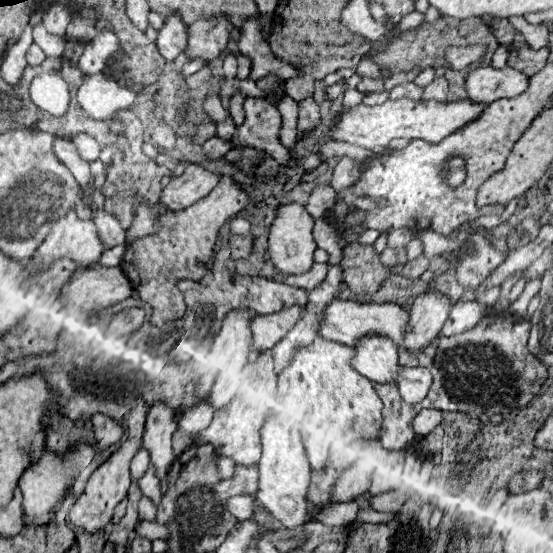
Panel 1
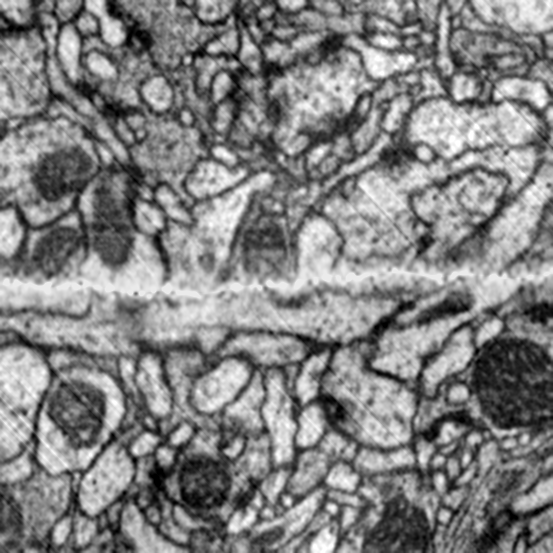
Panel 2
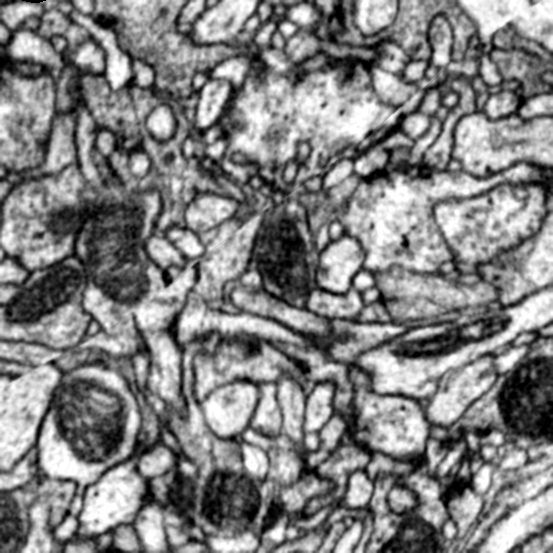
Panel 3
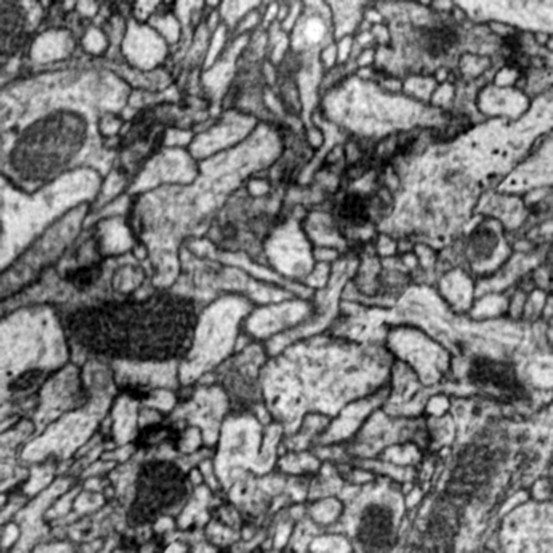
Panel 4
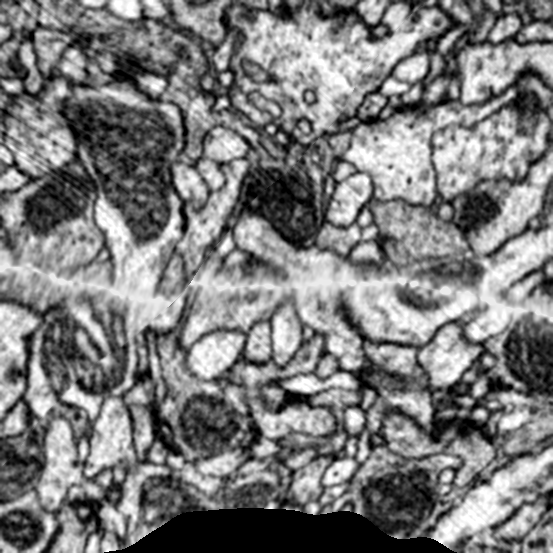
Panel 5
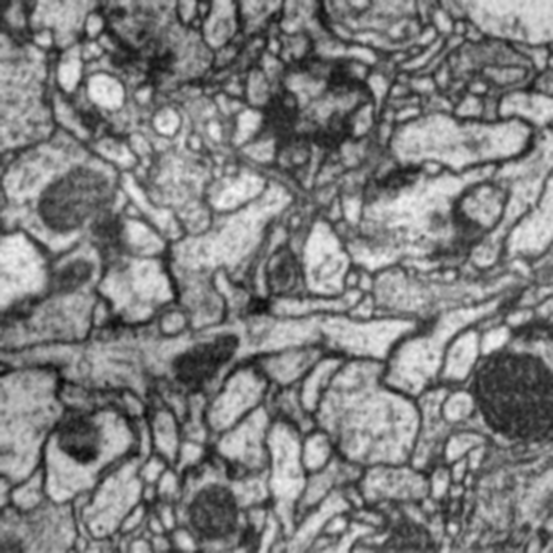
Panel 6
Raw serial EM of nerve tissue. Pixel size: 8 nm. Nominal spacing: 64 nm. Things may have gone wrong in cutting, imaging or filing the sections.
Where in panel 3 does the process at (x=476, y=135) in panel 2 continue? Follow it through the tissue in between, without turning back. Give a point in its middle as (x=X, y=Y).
(x=484, y=146)

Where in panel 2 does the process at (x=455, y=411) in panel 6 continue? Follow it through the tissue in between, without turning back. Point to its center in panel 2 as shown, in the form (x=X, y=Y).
(x=459, y=393)

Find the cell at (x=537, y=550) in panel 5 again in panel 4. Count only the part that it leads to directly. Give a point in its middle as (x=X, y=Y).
(x=531, y=531)

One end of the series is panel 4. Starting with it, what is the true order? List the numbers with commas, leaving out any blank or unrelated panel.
4, 1, 6, 2, 3, 5

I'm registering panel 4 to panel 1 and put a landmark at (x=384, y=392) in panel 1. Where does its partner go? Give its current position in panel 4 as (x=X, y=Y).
(x=401, y=370)

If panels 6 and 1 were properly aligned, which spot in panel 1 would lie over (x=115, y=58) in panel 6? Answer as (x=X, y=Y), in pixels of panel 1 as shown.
(x=58, y=61)

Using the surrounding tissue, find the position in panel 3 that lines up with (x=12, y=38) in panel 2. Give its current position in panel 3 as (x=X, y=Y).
(x=18, y=77)

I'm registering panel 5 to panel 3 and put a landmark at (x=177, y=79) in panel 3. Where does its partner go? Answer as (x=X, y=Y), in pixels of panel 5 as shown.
(x=203, y=16)

